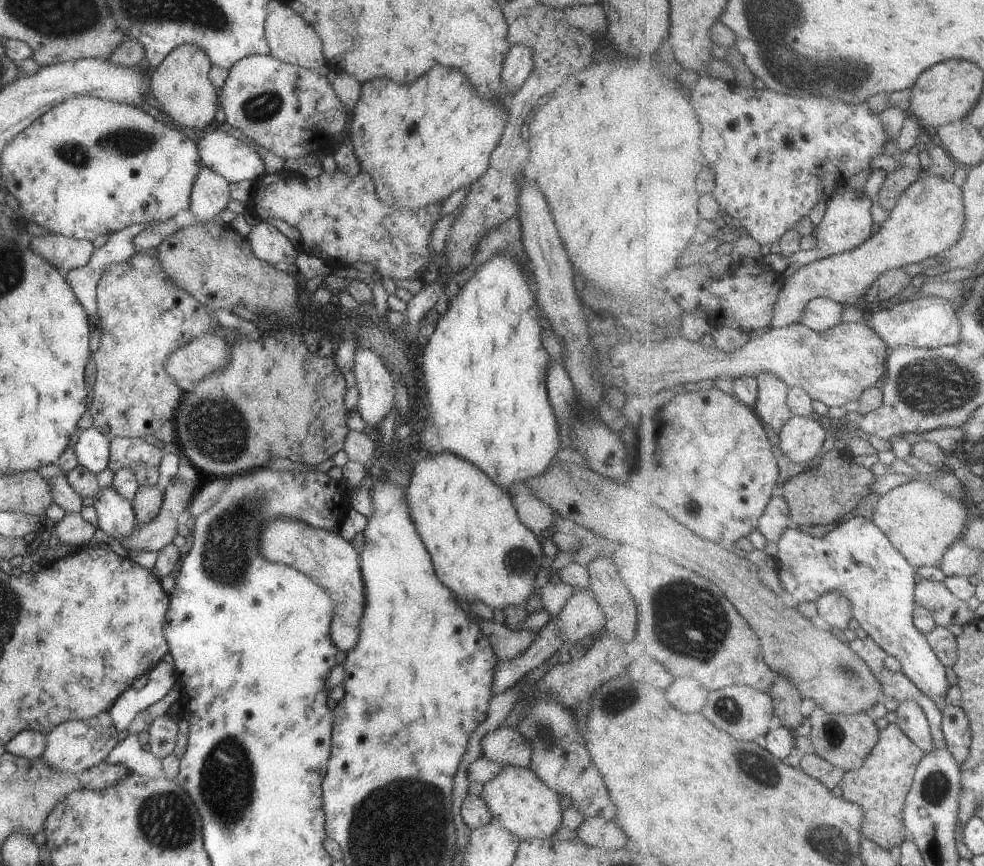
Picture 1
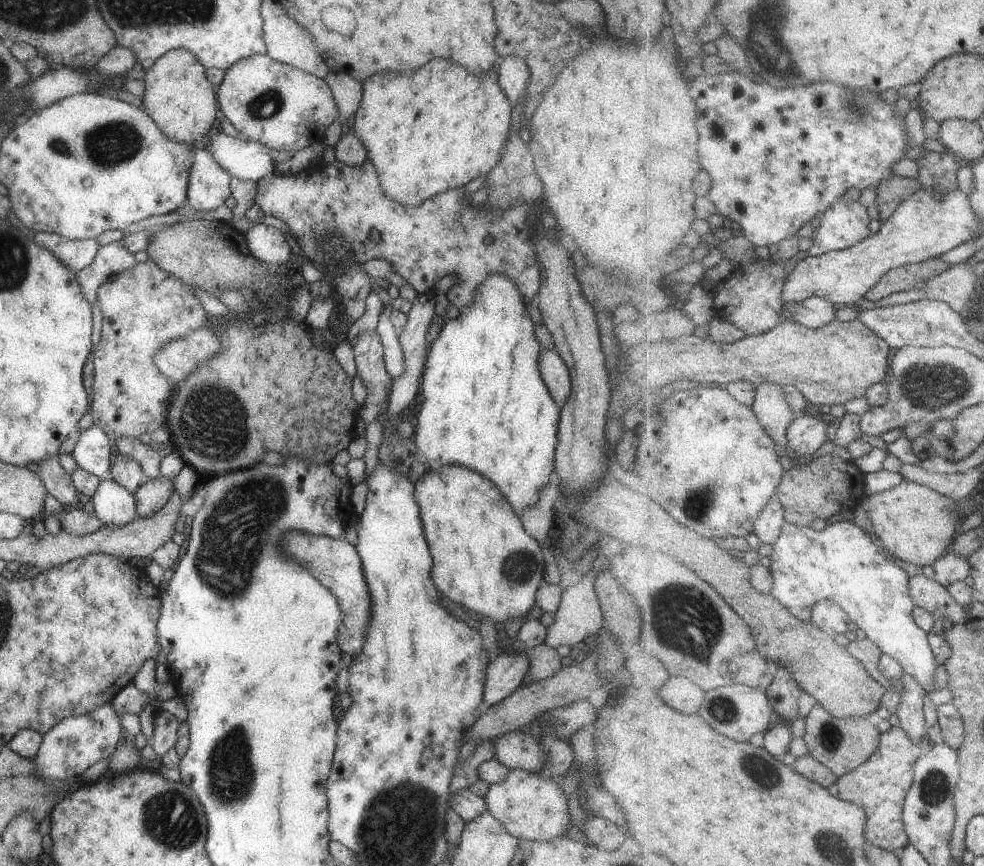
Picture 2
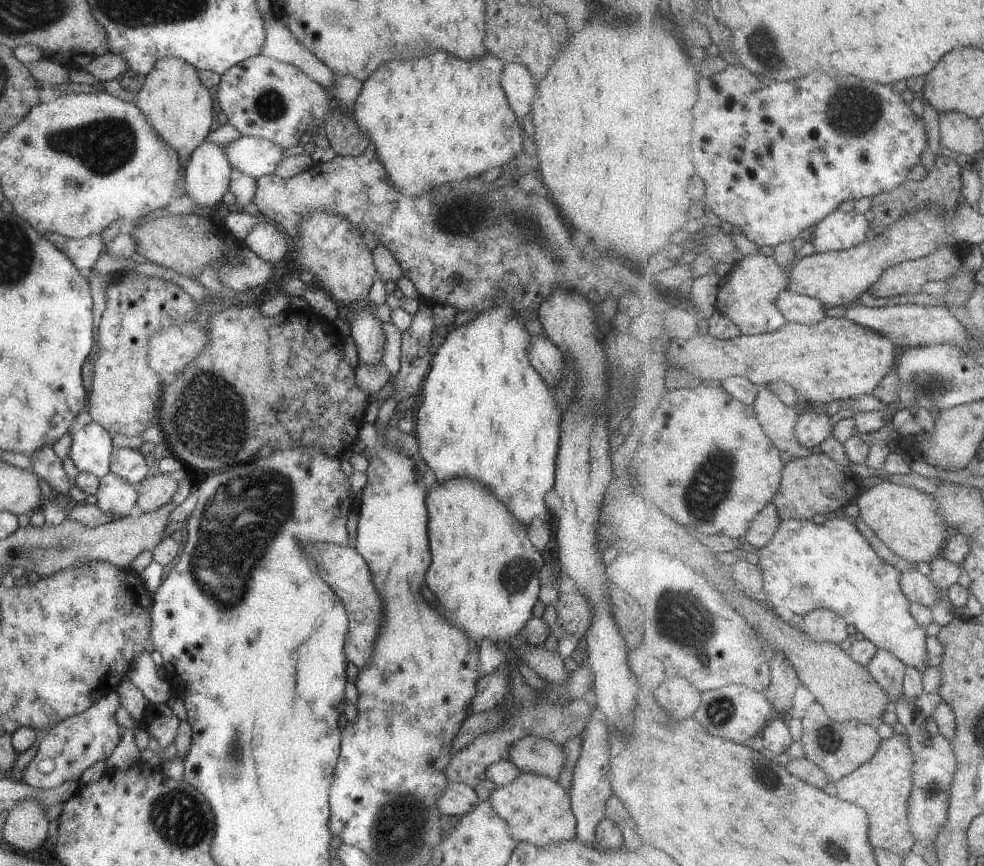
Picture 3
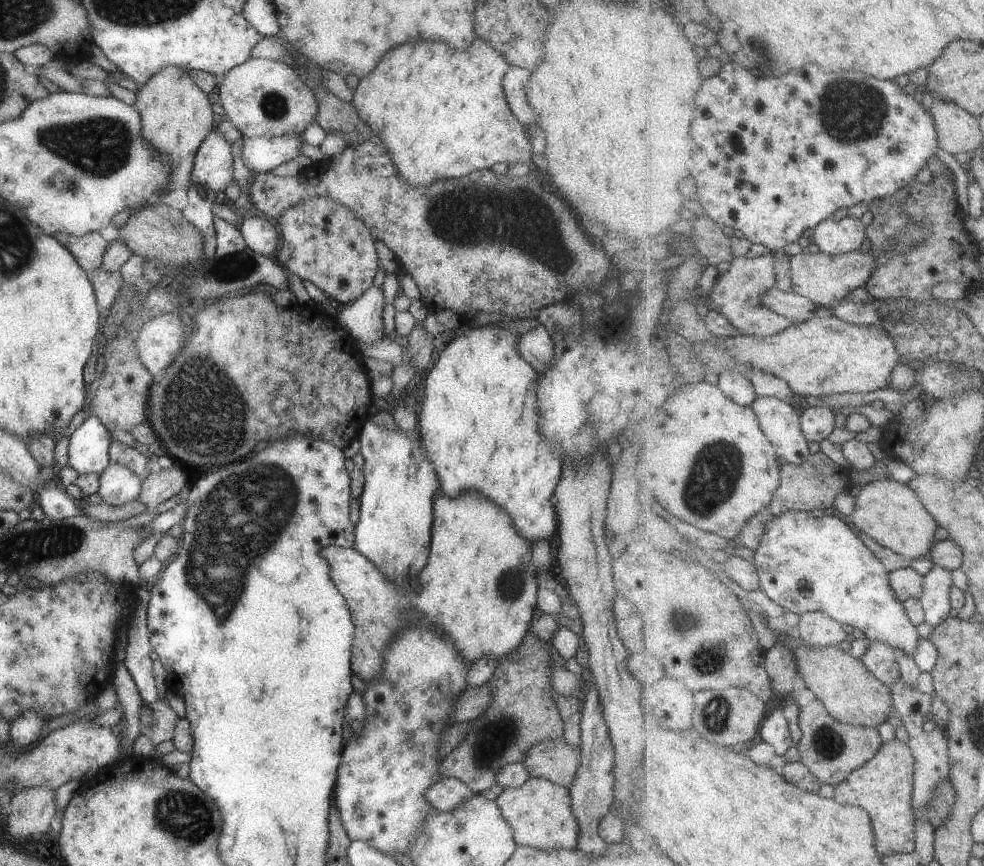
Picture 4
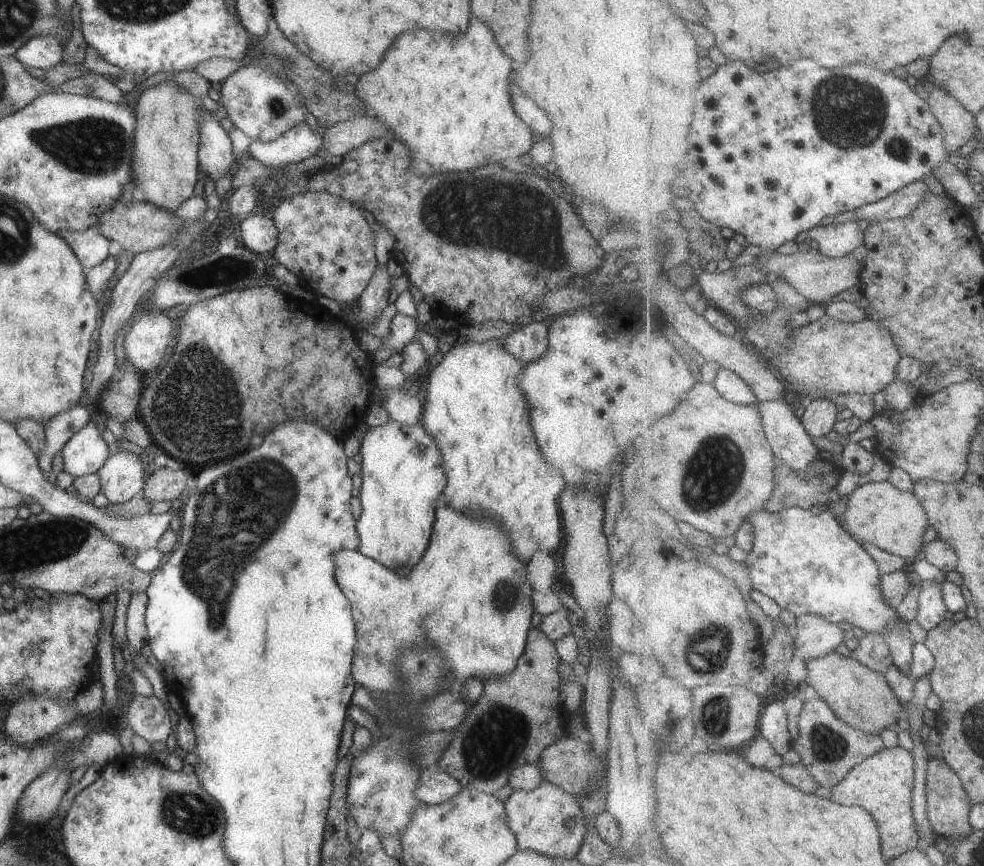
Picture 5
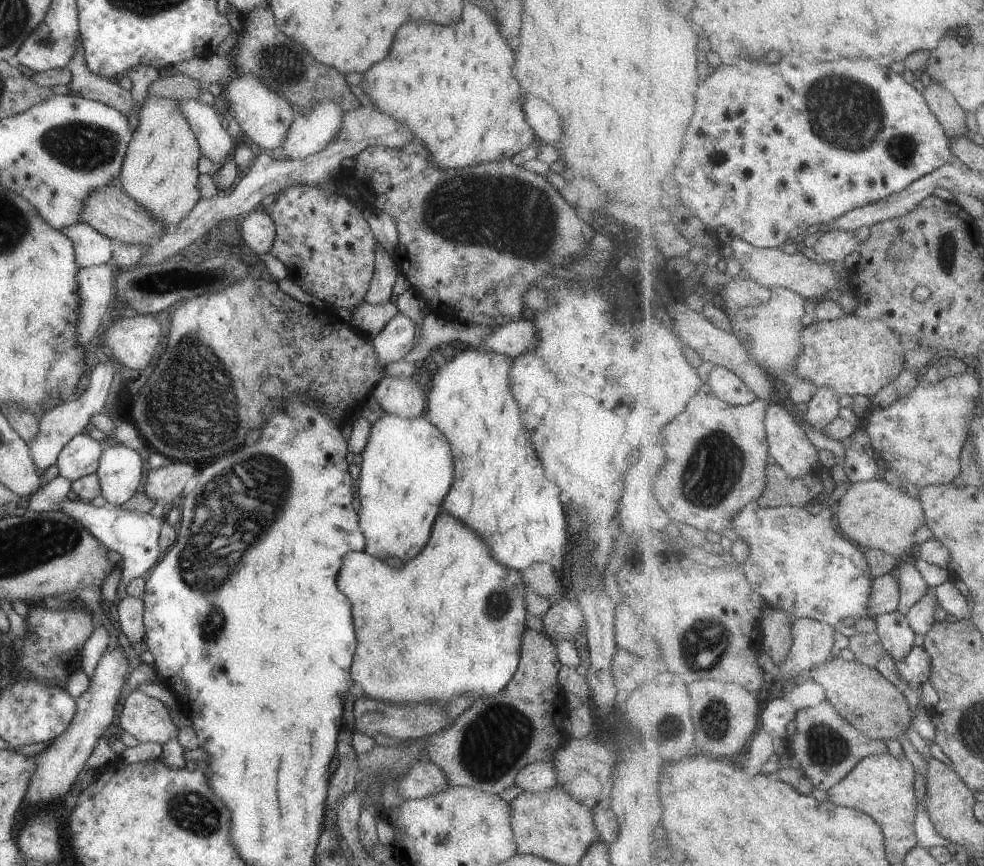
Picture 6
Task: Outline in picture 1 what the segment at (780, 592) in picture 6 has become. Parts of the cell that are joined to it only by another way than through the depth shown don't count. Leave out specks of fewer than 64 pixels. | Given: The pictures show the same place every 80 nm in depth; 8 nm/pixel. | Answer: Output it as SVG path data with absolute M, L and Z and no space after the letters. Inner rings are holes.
M853 515L840 521L836 526L831 527L830 533L822 539L811 536L809 533L800 531L793 526L784 532L783 538L777 543L777 546L779 550L775 556L776 570L780 579L784 583L785 590L789 591L790 595L796 600L796 607L804 602L816 602L817 599L820 599L821 596L827 594L829 591L839 589L850 598L850 602L853 602L854 618L865 630L866 634L872 636L877 641L877 644L881 645L881 648L884 648L890 655L893 655L902 662L903 671L921 689L921 692L924 692L925 696L928 696L942 710L942 712L951 705L948 698L951 686L947 681L945 665L938 659L932 645L929 644L928 638L916 627L916 624L914 623L914 612L916 611L917 605L916 588L918 584L915 582L915 572L917 570L905 558L905 556L895 548L895 545L889 540L889 537L881 530L881 528L879 528L879 526L877 526L872 520Z

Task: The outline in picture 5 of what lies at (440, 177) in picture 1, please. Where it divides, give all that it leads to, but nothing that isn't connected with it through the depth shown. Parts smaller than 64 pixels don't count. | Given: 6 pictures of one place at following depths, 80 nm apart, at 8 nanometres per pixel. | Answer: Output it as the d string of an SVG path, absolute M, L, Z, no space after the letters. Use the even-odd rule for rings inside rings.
M470 14L469 28L467 32L459 38L458 36L445 36L441 32L421 32L415 28L413 32L403 32L393 40L393 44L387 48L383 60L370 70L359 76L354 84L354 95L364 104L367 113L373 114L376 119L392 133L391 138L401 141L408 149L408 159L410 170L421 176L433 176L441 173L458 173L472 171L489 163L500 163L503 160L520 160L527 155L533 144L534 134L530 128L519 120L513 110L513 105L508 93L508 84L511 83L510 74L514 65L512 60L503 54L495 42L493 33L480 20L473 18Z

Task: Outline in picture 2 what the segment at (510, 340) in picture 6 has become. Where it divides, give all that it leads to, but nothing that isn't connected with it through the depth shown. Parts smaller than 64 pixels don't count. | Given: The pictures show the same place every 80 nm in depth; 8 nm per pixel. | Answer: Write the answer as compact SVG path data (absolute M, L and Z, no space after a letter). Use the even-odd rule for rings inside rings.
M542 347L536 358L536 363L549 396L561 410L570 393L570 376L567 367L555 350L548 350Z

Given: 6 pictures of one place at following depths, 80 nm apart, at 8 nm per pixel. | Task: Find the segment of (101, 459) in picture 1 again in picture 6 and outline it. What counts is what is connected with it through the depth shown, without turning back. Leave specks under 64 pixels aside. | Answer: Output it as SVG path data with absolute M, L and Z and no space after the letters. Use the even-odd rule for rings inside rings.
M90 434L73 436L57 455L58 474L73 482L95 472L100 454L109 446L108 441L96 441Z

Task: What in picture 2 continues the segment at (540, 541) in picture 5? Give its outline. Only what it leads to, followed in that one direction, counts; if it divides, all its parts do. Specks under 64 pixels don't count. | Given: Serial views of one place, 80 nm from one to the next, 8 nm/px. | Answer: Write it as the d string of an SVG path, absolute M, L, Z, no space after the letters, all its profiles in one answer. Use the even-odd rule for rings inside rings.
M499 273L488 274L475 288L472 296L473 302L467 310L463 310L457 318L453 320L444 319L444 323L432 343L427 348L423 372L421 375L421 410L417 414L417 424L414 430L414 444L420 460L425 463L428 470L436 471L446 464L461 465L475 472L481 472L481 476L489 479L491 483L497 486L498 491L504 496L507 503L510 504L515 514L521 512L523 508L533 506L537 502L537 491L547 483L549 474L554 468L554 448L558 438L558 418L560 417L560 408L553 402L549 396L547 387L540 377L536 358L540 351L540 344L537 343L533 335L533 323L525 311L527 304L522 301L520 292L514 280L508 276Z

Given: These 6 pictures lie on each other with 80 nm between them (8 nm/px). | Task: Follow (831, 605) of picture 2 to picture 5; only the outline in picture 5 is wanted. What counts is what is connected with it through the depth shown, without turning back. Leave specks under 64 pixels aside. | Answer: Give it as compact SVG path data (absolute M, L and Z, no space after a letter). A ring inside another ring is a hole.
M803 615L797 618L797 657L807 662L811 657L824 657L844 642L843 630L822 616Z

